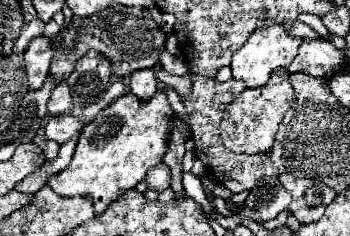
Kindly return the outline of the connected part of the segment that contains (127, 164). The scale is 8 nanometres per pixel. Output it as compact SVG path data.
M157 90L151 98L139 100L131 92L123 94L103 108L93 122L81 130L71 164L49 180L49 186L59 196L91 196L95 214L101 214L117 194L135 188L149 168L163 162L169 144L173 110L167 94Z

